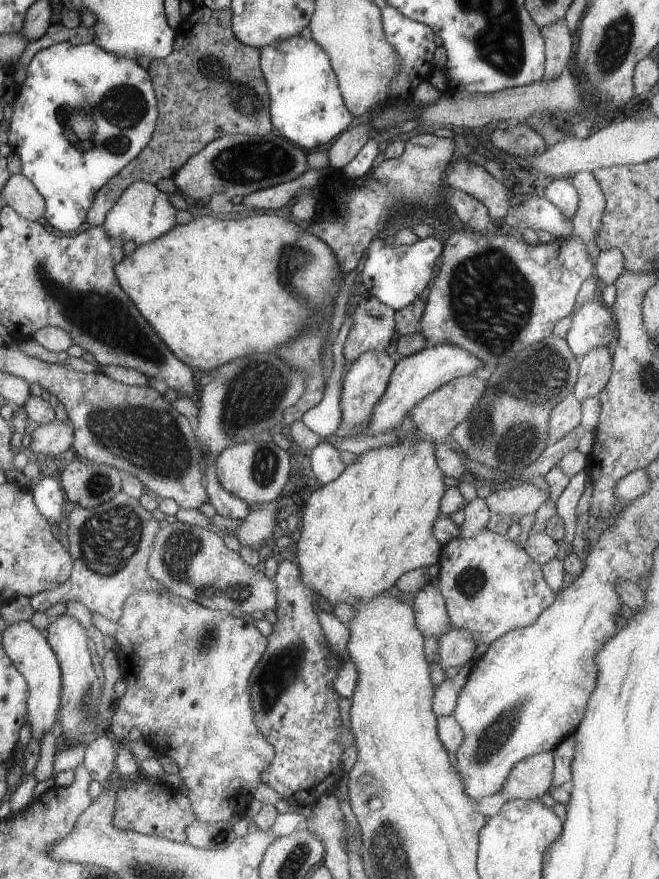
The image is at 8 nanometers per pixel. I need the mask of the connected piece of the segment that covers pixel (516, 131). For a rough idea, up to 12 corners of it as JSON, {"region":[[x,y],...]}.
{"region":[[522,122],[494,128],[491,142],[523,158],[550,148],[536,129]]}

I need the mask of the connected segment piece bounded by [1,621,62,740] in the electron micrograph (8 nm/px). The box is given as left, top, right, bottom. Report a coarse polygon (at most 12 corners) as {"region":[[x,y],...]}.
{"region":[[30,621],[3,643],[28,681],[28,720],[40,740],[57,731],[62,677],[56,653]]}

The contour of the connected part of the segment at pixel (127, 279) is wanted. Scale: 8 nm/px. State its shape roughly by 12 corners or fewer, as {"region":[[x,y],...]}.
{"region":[[196,217],[115,266],[194,371],[332,316],[323,240]]}

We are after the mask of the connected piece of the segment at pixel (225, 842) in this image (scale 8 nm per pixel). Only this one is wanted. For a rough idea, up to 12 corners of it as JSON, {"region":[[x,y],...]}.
{"region":[[196,819],[185,831],[189,845],[215,851],[237,837],[230,821]]}

